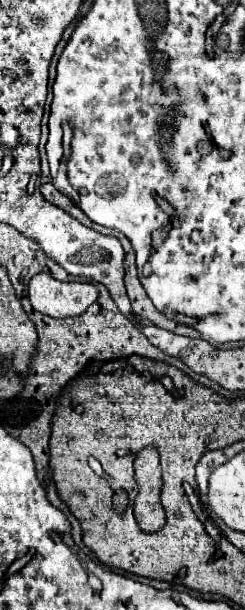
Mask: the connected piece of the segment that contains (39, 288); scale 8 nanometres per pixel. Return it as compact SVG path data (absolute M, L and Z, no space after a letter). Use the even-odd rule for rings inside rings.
M38 273L28 283L28 297L44 315L82 315L98 299L98 289L90 283L64 283Z

